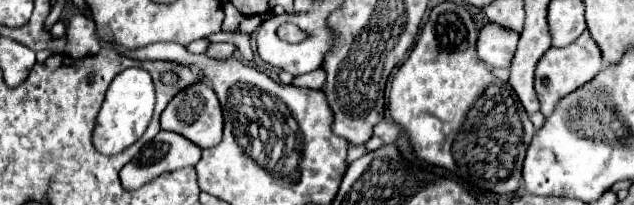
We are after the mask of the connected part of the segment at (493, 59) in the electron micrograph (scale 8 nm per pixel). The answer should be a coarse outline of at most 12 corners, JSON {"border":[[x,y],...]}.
{"border":[[495,24],[479,32],[477,54],[509,68],[519,36]]}

